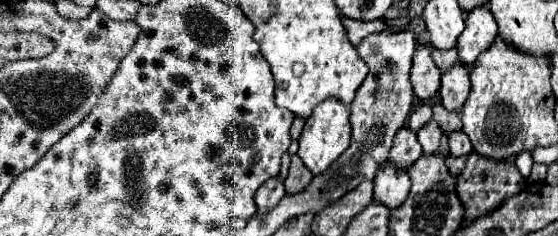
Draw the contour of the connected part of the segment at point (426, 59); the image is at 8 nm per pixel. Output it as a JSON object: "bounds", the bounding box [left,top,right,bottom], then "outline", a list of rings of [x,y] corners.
{"bounds":[411,47,441,101],"outline":[[[417,47],[413,55],[413,67],[411,67],[411,85],[413,93],[419,101],[431,99],[439,91],[441,71],[435,67],[431,59],[431,47]]]}

